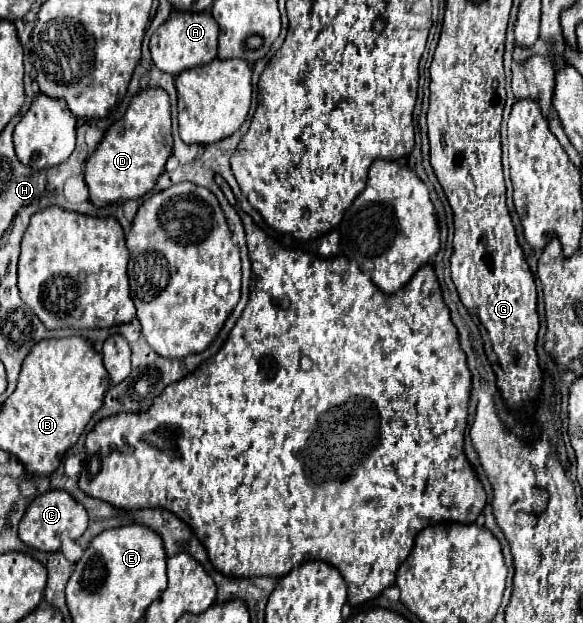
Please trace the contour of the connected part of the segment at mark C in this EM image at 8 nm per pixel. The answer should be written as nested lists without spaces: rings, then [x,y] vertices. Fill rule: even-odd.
[[[51,490],[41,496],[37,496],[29,508],[25,510],[25,516],[19,522],[19,538],[33,546],[35,550],[43,552],[57,552],[61,548],[61,536],[67,534],[71,540],[77,540],[87,530],[87,510],[75,502],[65,490]]]

